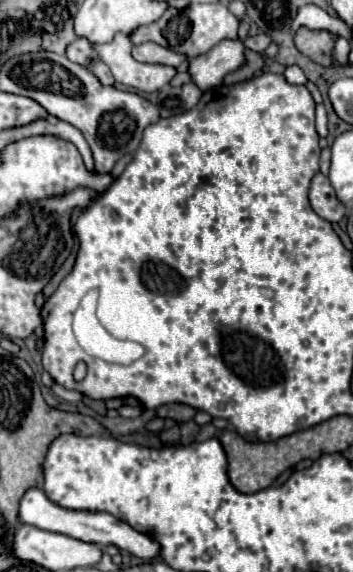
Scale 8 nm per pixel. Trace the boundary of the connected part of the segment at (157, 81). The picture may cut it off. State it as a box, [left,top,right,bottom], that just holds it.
[93,35,177,93]

